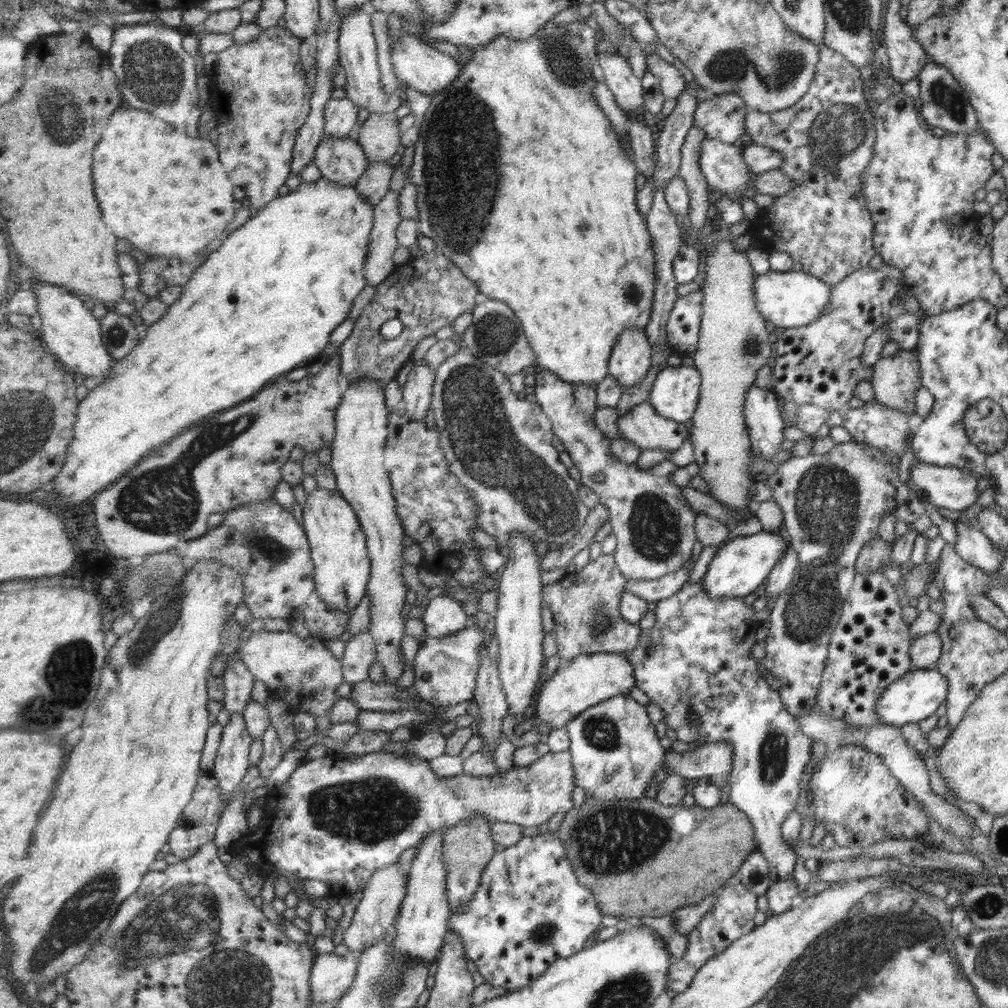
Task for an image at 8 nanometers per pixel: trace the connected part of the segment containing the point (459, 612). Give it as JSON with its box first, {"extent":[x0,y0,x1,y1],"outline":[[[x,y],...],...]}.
{"extent":[421,591,471,638],"outline":[[[443,591],[430,600],[421,618],[426,627],[426,635],[429,637],[445,638],[455,635],[463,631],[471,621],[461,603],[451,600],[445,593]]]}

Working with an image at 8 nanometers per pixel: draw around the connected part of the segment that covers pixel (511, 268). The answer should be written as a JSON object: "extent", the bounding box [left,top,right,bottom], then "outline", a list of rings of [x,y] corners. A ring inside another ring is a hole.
{"extent":[412,21,657,388],"outline":[[[549,21],[535,36],[524,41],[509,37],[495,37],[489,44],[478,46],[468,53],[461,76],[453,86],[445,88],[433,97],[429,114],[422,120],[420,140],[415,145],[412,162],[412,182],[418,188],[419,227],[421,234],[437,242],[437,248],[446,254],[488,298],[506,302],[521,319],[524,333],[538,362],[565,382],[573,385],[588,384],[597,388],[610,373],[609,359],[619,344],[621,333],[633,327],[643,329],[652,320],[652,308],[656,295],[657,257],[648,229],[647,218],[639,212],[637,178],[638,167],[621,148],[620,136],[613,130],[610,119],[595,102],[593,88],[593,52],[581,37],[570,35],[565,25]]]}

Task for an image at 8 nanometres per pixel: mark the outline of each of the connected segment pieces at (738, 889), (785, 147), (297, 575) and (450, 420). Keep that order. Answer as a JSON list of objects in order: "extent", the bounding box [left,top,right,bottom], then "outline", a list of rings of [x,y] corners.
[{"extent":[668,883,756,985],"outline":[[[741,883],[717,890],[712,909],[704,914],[700,924],[687,936],[689,946],[686,948],[686,952],[670,966],[668,970],[668,984],[677,980],[690,985],[697,969],[703,966],[706,960],[725,950],[731,942],[737,940],[740,936],[751,932],[754,927],[753,915],[756,911],[756,897],[753,892],[749,891]]]},{"extent":[745,46,875,287],"outline":[[[823,46],[818,50],[810,88],[802,98],[786,110],[773,113],[763,114],[748,109],[745,118],[748,142],[779,153],[782,161],[778,169],[796,186],[785,194],[774,196],[775,200],[769,208],[760,208],[757,218],[749,221],[746,232],[758,242],[757,250],[784,252],[793,262],[801,264],[801,271],[831,287],[848,274],[867,266],[874,255],[871,242],[873,223],[861,192],[860,174],[872,155],[875,119],[863,100],[859,76],[860,72],[842,54]]]},{"extent":[181,498,352,641],"outline":[[[271,498],[239,505],[223,517],[220,525],[188,542],[187,549],[181,554],[185,566],[191,568],[195,561],[213,559],[221,565],[237,567],[247,589],[244,604],[255,619],[279,618],[292,624],[303,618],[311,636],[334,641],[347,631],[352,614],[335,614],[319,596],[310,542],[304,525],[299,525],[290,509],[283,508]]]},{"extent":[432,350,589,554],"outline":[[[459,350],[436,370],[432,411],[450,469],[478,502],[478,526],[497,540],[499,551],[507,554],[510,538],[515,533],[531,537],[534,542],[544,540],[559,546],[579,534],[588,520],[589,508],[581,502],[577,481],[571,478],[553,446],[556,435],[553,423],[536,400],[517,398],[503,371],[471,355],[468,350]]]}]

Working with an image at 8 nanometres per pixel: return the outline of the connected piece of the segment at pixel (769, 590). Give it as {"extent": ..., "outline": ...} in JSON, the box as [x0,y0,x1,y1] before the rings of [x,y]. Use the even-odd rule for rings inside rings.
{"extent":[760,547,797,600],"outline":[[[789,547],[779,558],[779,562],[775,562],[775,566],[771,568],[771,572],[766,578],[766,586],[760,595],[765,600],[779,598],[779,594],[783,594],[783,590],[791,584],[796,565],[797,556],[795,556],[795,551]]]}

